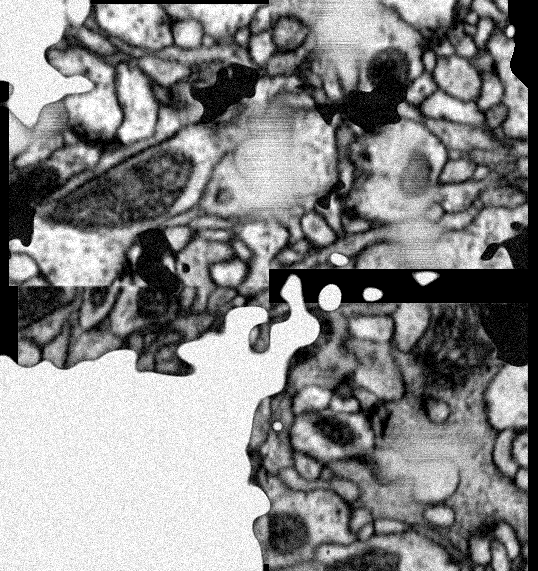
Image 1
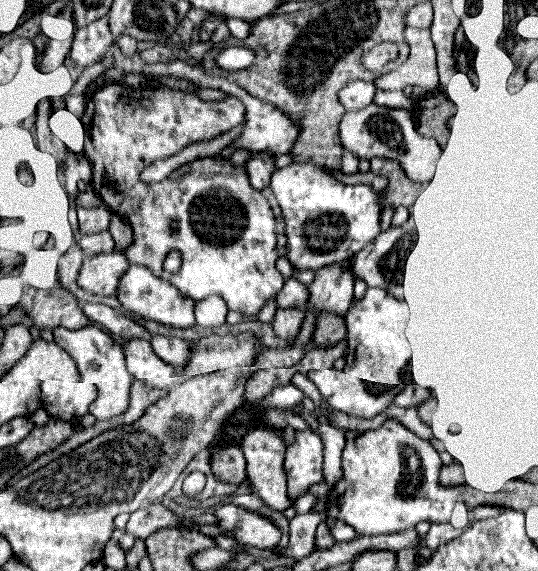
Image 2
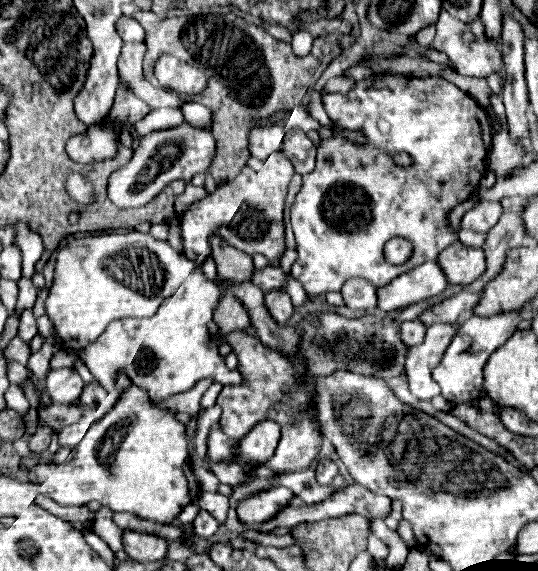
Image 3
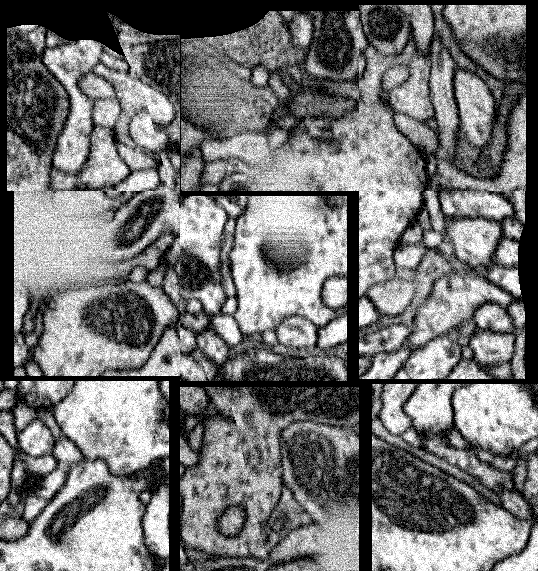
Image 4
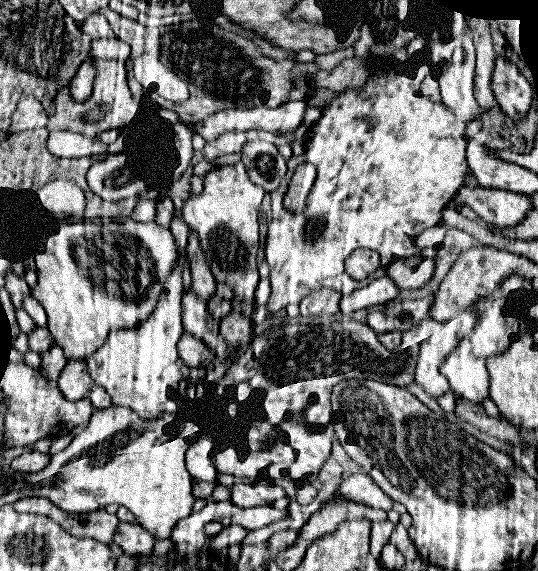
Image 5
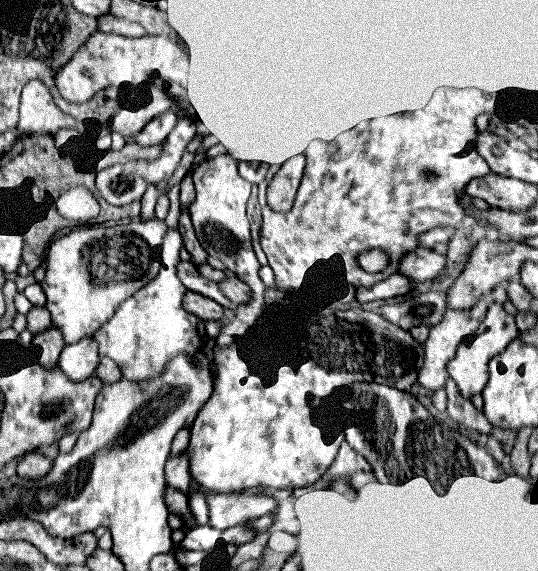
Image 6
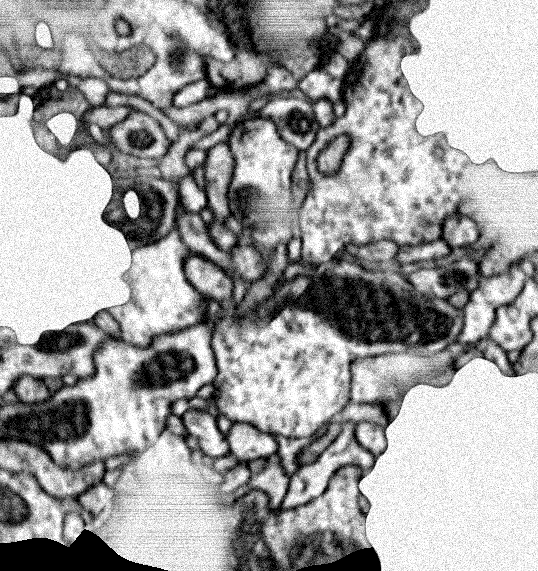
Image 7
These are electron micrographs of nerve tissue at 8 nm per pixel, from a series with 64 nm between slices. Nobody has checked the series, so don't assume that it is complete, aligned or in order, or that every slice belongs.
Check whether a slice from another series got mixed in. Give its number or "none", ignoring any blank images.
none

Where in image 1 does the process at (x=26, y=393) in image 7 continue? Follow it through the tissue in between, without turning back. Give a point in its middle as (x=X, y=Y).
(x=457, y=172)

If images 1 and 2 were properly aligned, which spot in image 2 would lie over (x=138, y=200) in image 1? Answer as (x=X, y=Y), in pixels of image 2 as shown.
(x=109, y=483)

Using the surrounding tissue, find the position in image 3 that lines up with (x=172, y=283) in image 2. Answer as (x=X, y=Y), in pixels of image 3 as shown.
(x=399, y=272)

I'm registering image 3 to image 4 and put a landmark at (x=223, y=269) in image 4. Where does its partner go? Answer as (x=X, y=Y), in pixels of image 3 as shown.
(x=286, y=223)

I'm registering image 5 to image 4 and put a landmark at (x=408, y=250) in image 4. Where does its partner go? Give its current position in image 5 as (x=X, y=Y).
(x=441, y=227)

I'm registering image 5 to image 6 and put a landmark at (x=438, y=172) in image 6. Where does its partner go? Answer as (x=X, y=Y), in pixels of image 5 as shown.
(x=431, y=180)

